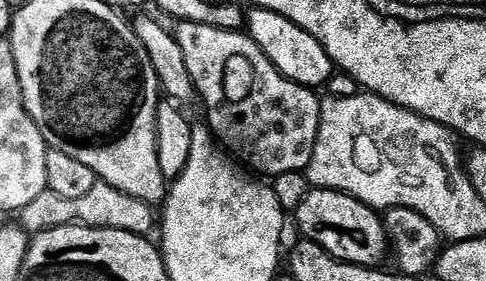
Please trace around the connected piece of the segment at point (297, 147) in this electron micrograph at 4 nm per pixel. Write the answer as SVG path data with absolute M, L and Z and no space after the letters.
M181 22L178 27L175 30L177 43L183 48L183 60L187 60L187 72L191 72L191 80L195 80L198 99L209 109L207 121L214 139L254 175L266 174L266 179L274 180L287 173L307 171L320 132L322 99L313 95L316 93L310 87L284 78L248 33L220 30L198 22Z

